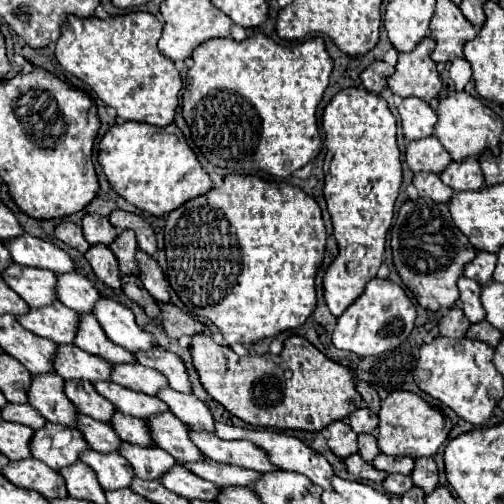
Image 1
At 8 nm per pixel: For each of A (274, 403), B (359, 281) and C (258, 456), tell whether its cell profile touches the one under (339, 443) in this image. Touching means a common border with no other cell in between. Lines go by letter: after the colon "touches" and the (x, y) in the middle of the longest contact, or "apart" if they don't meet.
A: touches (334, 421)
B: apart
C: apart

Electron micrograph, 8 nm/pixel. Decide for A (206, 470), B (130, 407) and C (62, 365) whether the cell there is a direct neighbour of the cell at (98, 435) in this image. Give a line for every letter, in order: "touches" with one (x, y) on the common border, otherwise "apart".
A: apart
B: apart
C: apart

